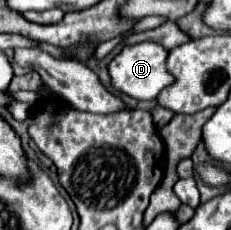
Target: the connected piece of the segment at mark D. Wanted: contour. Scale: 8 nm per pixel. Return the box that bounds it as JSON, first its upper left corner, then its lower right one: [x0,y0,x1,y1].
[110,41,174,101]

